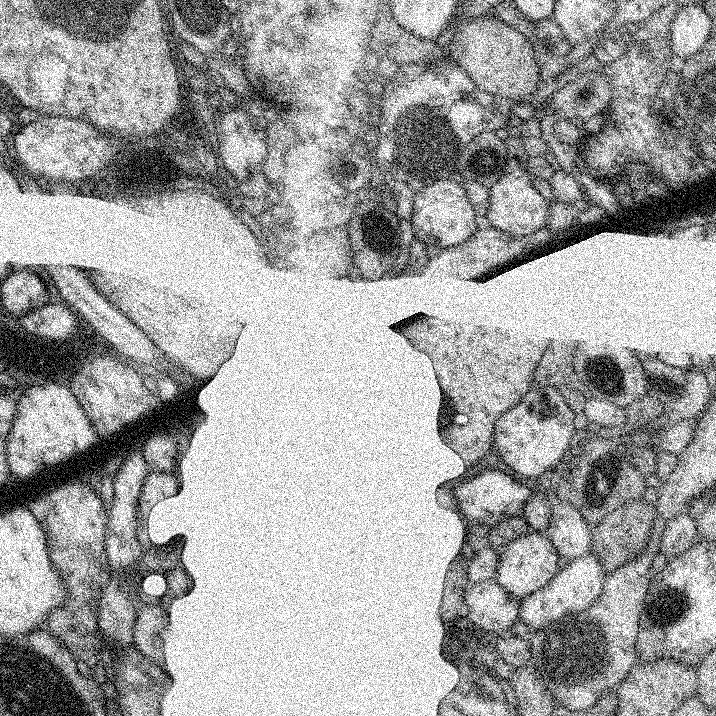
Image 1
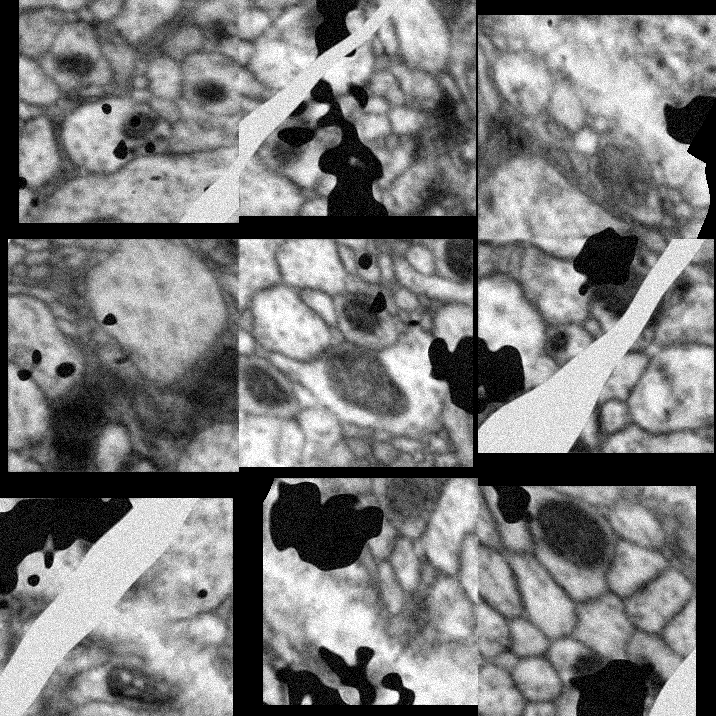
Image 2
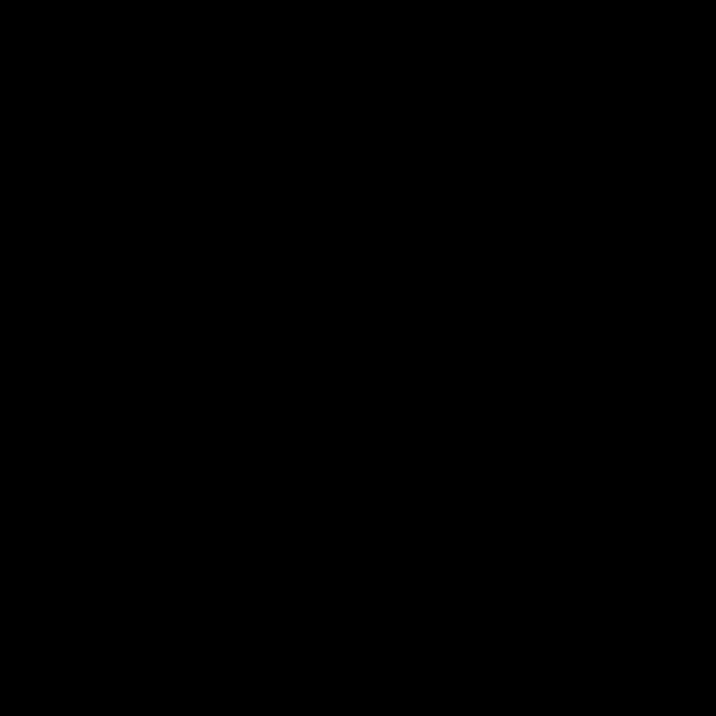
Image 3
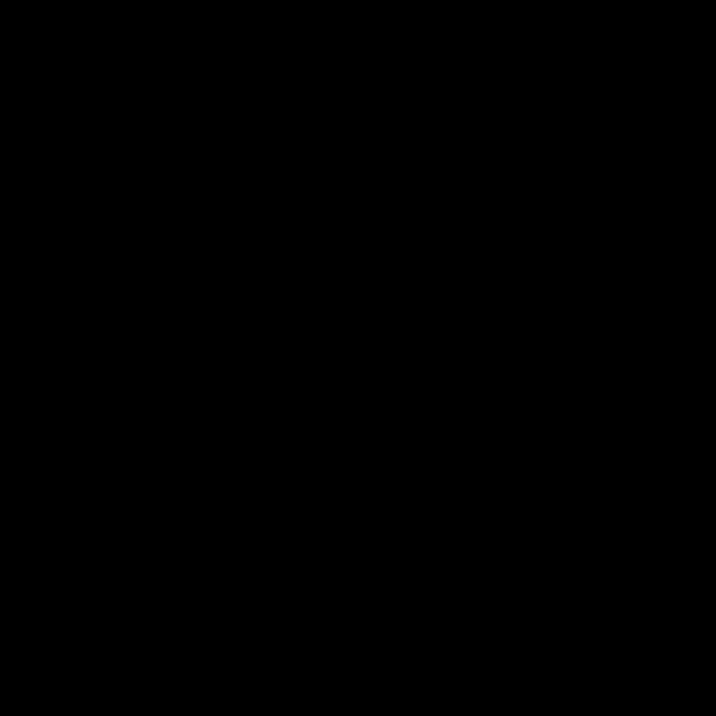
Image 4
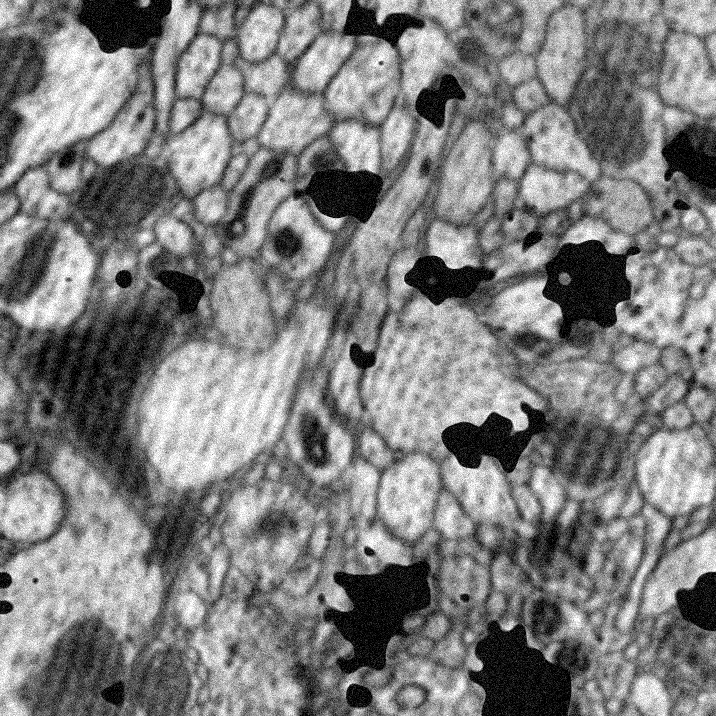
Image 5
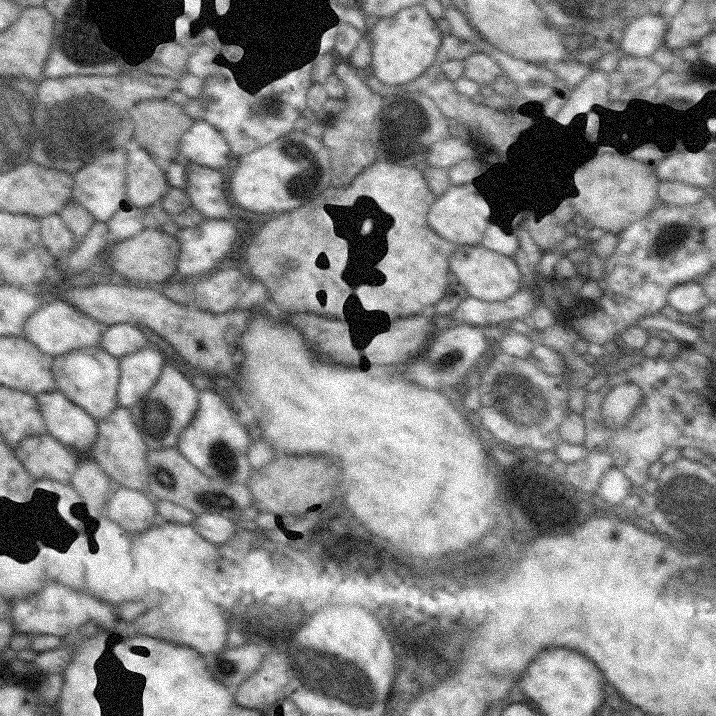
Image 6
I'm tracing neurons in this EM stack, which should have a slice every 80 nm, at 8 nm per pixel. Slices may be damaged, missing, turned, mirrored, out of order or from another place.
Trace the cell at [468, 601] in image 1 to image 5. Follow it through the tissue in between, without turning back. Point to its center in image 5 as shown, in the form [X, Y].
[509, 156]

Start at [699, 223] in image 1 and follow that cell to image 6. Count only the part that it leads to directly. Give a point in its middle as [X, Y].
[399, 50]

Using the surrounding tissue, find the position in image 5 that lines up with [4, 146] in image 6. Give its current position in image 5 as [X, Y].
[604, 48]

